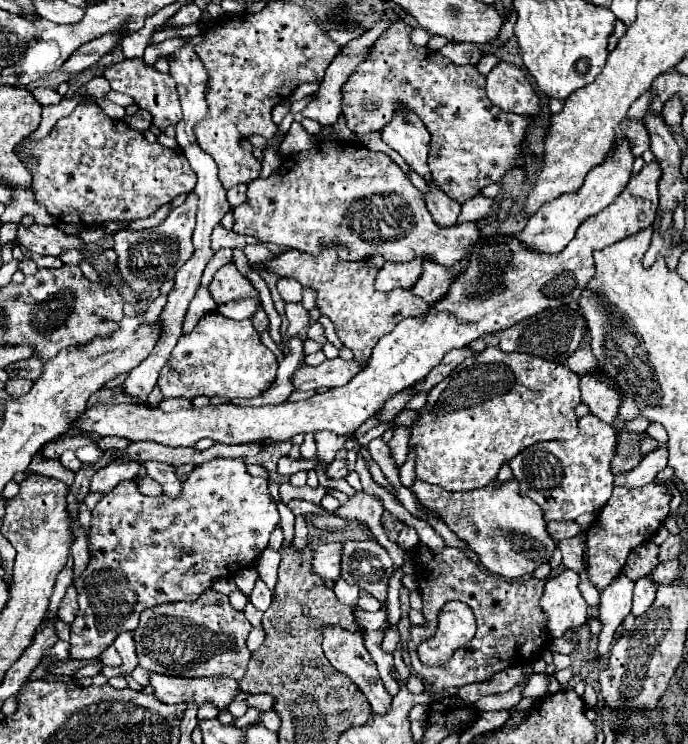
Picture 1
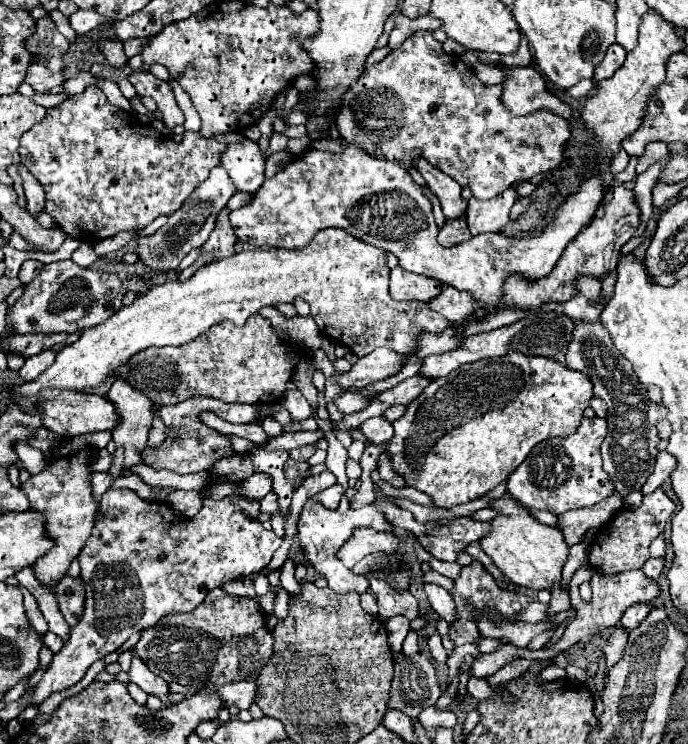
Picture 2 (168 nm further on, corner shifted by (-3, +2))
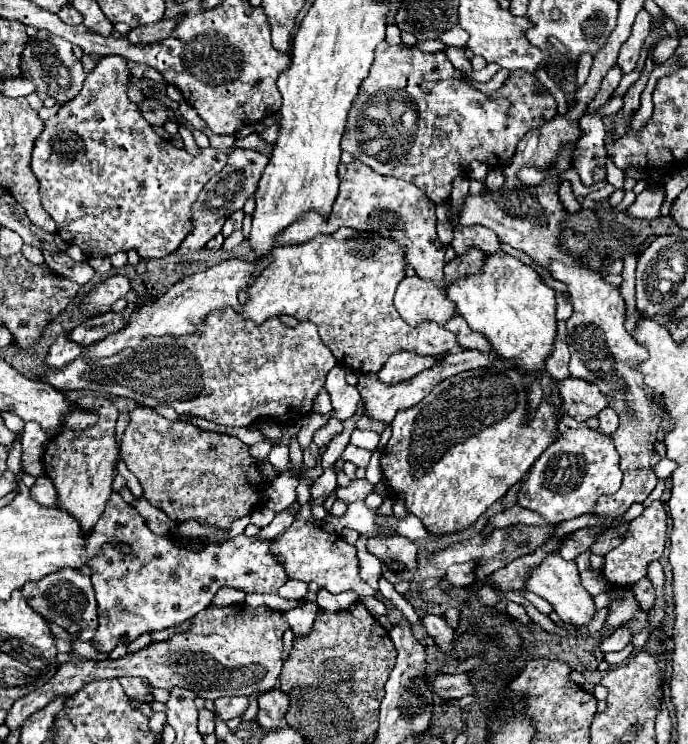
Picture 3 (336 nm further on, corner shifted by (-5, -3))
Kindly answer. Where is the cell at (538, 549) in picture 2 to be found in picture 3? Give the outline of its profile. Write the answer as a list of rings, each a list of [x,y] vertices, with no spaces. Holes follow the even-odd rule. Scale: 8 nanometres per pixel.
[[[549,553],[541,561],[541,565],[537,565],[529,573],[529,577],[525,581],[525,589],[539,595],[539,597],[543,597],[545,601],[549,601],[563,623],[585,625],[585,623],[589,623],[589,619],[595,613],[595,605],[593,605],[591,595],[581,587],[581,579],[579,579],[579,571],[577,571],[575,561],[565,561],[557,553]]]

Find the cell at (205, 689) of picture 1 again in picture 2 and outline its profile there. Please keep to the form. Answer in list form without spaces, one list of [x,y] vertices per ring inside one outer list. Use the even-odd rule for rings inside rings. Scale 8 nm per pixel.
[[[237,682],[225,686],[207,686],[205,692],[217,692],[227,706],[235,706],[239,710],[249,710],[249,706],[257,698],[257,684],[255,682]]]

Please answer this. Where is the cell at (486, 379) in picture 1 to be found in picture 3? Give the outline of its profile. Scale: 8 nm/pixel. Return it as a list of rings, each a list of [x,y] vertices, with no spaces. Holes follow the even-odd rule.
[[[485,367],[485,369],[471,369],[471,371],[463,371],[451,379],[445,379],[441,381],[425,399],[421,399],[421,403],[417,403],[415,407],[411,409],[405,409],[405,411],[399,411],[391,423],[391,439],[387,443],[387,447],[383,449],[383,455],[381,455],[381,469],[383,469],[383,475],[387,477],[389,481],[389,487],[391,487],[391,493],[393,495],[401,495],[405,499],[405,507],[409,513],[413,513],[415,517],[419,517],[423,521],[423,525],[433,533],[433,535],[445,535],[445,533],[453,533],[453,531],[459,531],[471,523],[475,523],[491,503],[495,503],[497,499],[501,499],[515,483],[519,483],[523,479],[523,475],[527,473],[527,469],[535,463],[535,459],[559,437],[559,419],[563,419],[563,415],[573,415],[577,421],[587,421],[589,417],[595,417],[599,415],[601,409],[605,409],[609,403],[605,399],[605,395],[601,395],[601,391],[597,389],[595,383],[589,383],[585,379],[575,379],[575,377],[567,377],[567,379],[553,379],[545,369],[541,371],[519,371],[517,367]],[[539,377],[541,379],[541,387],[543,387],[543,399],[537,407],[537,411],[531,411],[529,413],[529,407],[527,407],[527,387],[531,385],[531,381]],[[553,393],[559,393],[559,399],[561,399],[561,407],[557,409],[549,399]]]

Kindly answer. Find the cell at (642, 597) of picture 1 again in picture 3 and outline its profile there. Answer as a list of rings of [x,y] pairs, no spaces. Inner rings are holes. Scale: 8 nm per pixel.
[[[619,627],[619,629],[615,629],[607,639],[603,639],[601,641],[601,651],[603,653],[607,653],[607,651],[621,651],[629,641],[631,641],[631,629],[629,627]]]

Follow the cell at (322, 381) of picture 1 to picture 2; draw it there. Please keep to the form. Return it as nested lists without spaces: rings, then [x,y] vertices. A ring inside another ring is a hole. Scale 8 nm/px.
[[[377,348],[371,354],[363,356],[363,358],[357,358],[357,362],[351,368],[351,372],[339,374],[337,380],[339,380],[339,384],[345,390],[365,388],[371,382],[385,380],[389,376],[399,374],[403,364],[405,362],[403,362],[403,358],[397,352],[393,352],[389,348]]]

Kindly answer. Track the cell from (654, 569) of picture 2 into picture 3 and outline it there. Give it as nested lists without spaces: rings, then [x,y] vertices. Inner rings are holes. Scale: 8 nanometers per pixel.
[[[643,577],[639,583],[633,585],[633,589],[635,589],[635,597],[637,597],[637,601],[639,601],[639,607],[641,607],[643,611],[651,609],[653,603],[655,603],[655,587],[653,587],[651,579]]]

